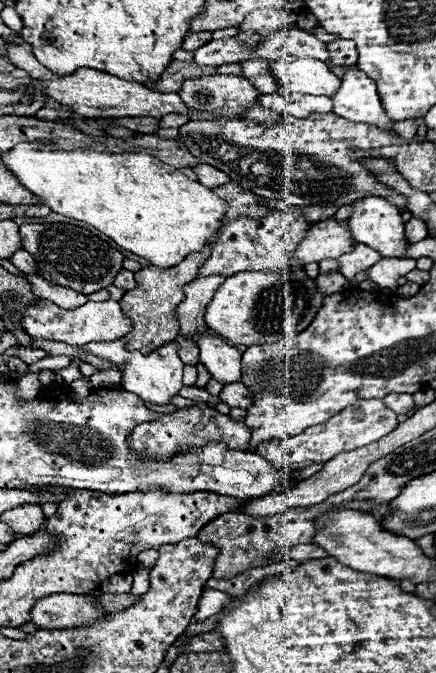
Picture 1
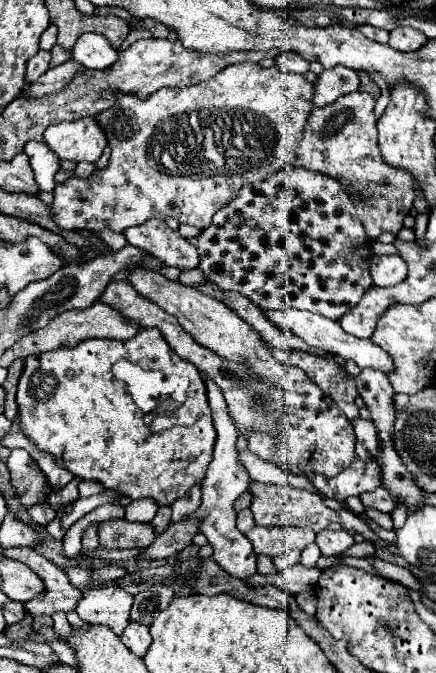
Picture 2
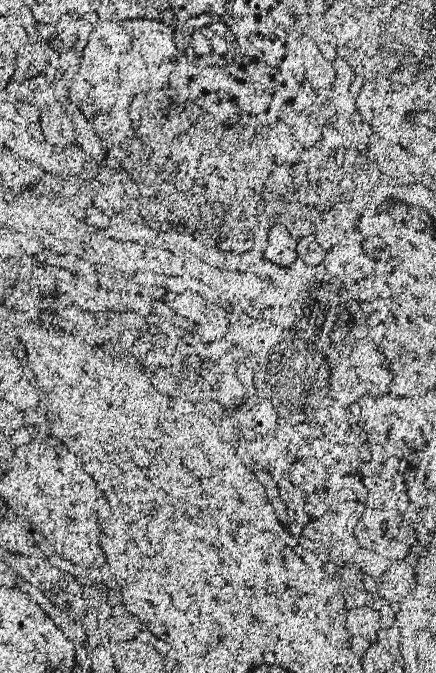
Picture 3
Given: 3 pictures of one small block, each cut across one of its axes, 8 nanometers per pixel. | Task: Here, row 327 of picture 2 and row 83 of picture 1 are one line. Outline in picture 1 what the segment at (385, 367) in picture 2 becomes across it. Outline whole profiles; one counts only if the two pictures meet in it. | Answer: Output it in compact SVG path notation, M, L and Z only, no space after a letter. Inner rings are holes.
M284 58L270 64L272 74L278 78L282 96L306 92L314 96L332 96L340 88L340 78L328 70L328 64L316 58Z

